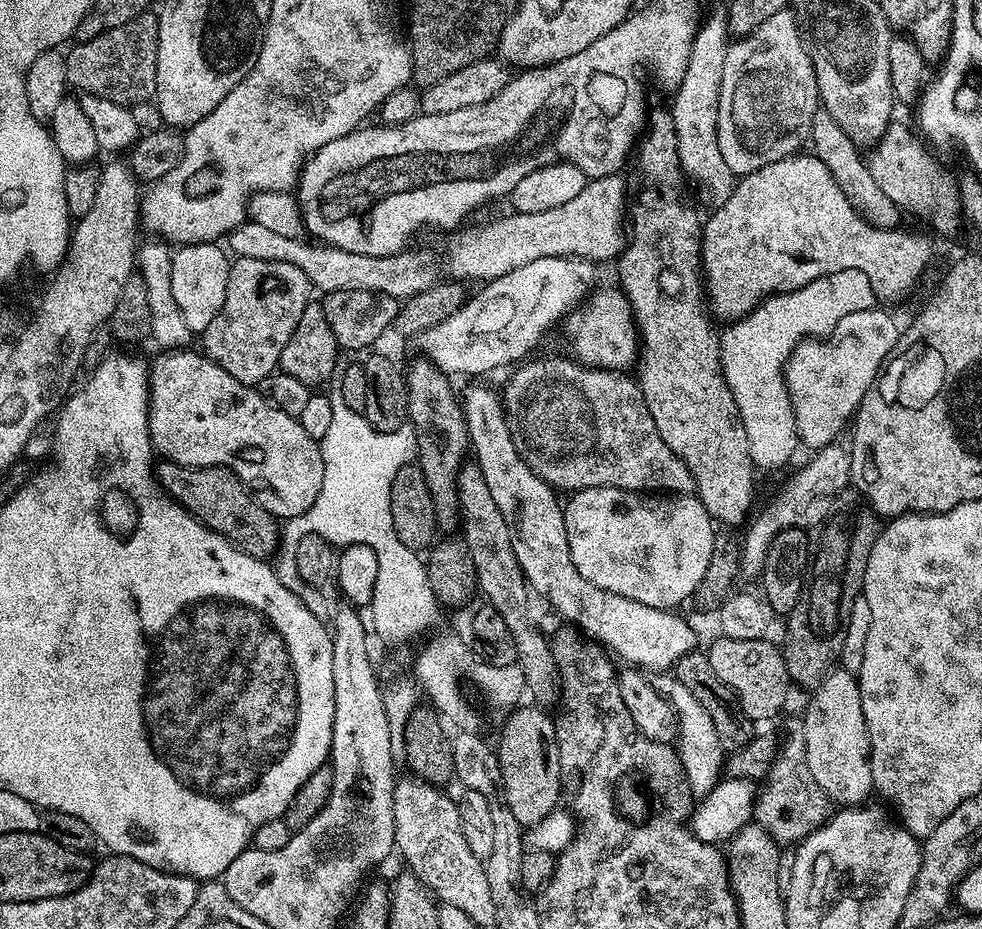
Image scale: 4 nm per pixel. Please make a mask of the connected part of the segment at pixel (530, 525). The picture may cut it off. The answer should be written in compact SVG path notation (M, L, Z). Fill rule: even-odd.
M468 388L462 392L462 407L464 422L468 427L470 448L473 453L476 451L475 464L480 468L486 487L490 490L490 495L494 498L494 503L509 528L510 546L513 547L514 557L517 558L527 587L533 593L536 591L542 599L548 600L549 606L564 619L561 621L575 626L585 637L591 638L609 653L617 652L625 660L623 662L625 665L639 666L641 669L671 669L676 661L684 657L685 651L693 647L691 634L684 632L683 618L672 616L676 614L668 610L644 608L633 600L622 598L618 594L610 594L610 590L602 590L594 586L594 582L586 582L586 578L578 574L578 566L574 566L574 558L570 558L561 501L556 501L557 493L552 486L534 474L534 470L530 470L530 466L526 466L526 462L520 457L520 451L514 446L514 438L508 429L508 420L504 416L501 397L497 393L495 396L488 388Z

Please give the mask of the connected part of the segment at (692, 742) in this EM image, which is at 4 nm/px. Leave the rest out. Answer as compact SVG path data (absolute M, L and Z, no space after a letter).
M660 674L655 677L654 687L665 700L668 701L676 718L676 744L678 753L678 768L682 773L682 780L688 783L690 791L696 798L709 796L722 779L722 769L726 764L726 749L718 738L718 730L714 730L714 722L710 722L710 714L702 707L702 702L682 686L682 682L672 674Z

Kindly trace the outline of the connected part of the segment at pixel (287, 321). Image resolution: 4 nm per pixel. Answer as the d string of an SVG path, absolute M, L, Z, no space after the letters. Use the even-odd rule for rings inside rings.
M262 258L233 259L228 270L226 298L222 310L214 314L202 334L203 355L213 360L230 378L249 386L258 386L262 378L277 371L286 342L302 318L302 310L313 299L311 282L290 262L266 262Z

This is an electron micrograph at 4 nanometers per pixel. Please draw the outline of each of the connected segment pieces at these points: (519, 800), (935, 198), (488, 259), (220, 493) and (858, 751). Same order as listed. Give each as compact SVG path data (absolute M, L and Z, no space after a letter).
M538 706L524 707L507 713L508 721L500 732L500 749L495 749L494 756L498 764L500 760L498 784L504 805L519 824L531 826L542 822L561 803L560 751L556 745L556 727L544 717L545 711Z
M889 123L884 132L884 137L876 141L874 147L869 151L873 151L872 153L867 153L866 163L870 174L874 178L874 182L878 182L882 194L886 194L886 198L890 198L890 202L894 202L905 213L913 212L914 215L929 220L942 235L948 236L959 224L962 224L960 198L957 189L954 187L954 176L952 180L951 174L924 149L923 142L925 143L925 141L919 135L916 135L917 137L912 136L911 130L906 125L896 123Z
M623 175L603 176L597 180L589 179L588 185L570 202L562 202L562 206L554 206L554 210L538 210L537 212L513 211L512 216L504 216L501 220L492 220L481 228L468 228L460 233L448 250L448 272L453 281L469 282L480 280L487 282L496 280L502 274L510 274L510 270L518 270L518 266L526 266L526 262L534 262L537 258L562 258L571 256L574 260L615 261L624 251L626 243L626 209L630 204L630 192L624 189Z
M161 459L154 471L156 483L164 489L164 493L181 504L195 520L203 522L211 532L224 536L231 544L259 560L277 555L276 547L282 544L282 528L277 517L270 515L257 502L229 468L191 468L173 460Z
M842 667L829 672L821 684L811 693L812 701L804 712L802 727L806 742L806 762L810 762L810 774L814 774L814 782L822 786L829 801L836 806L860 806L869 795L873 795L872 771L870 770L870 738L866 730L866 722L862 714L860 701L860 681L853 673Z

